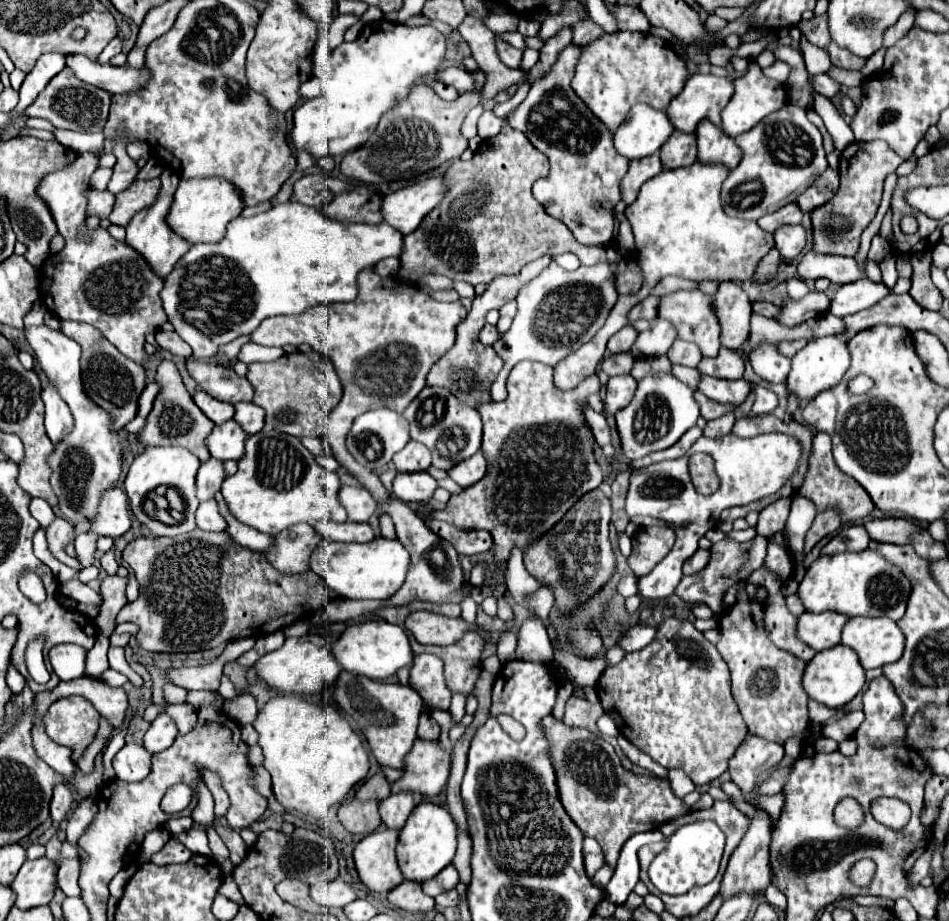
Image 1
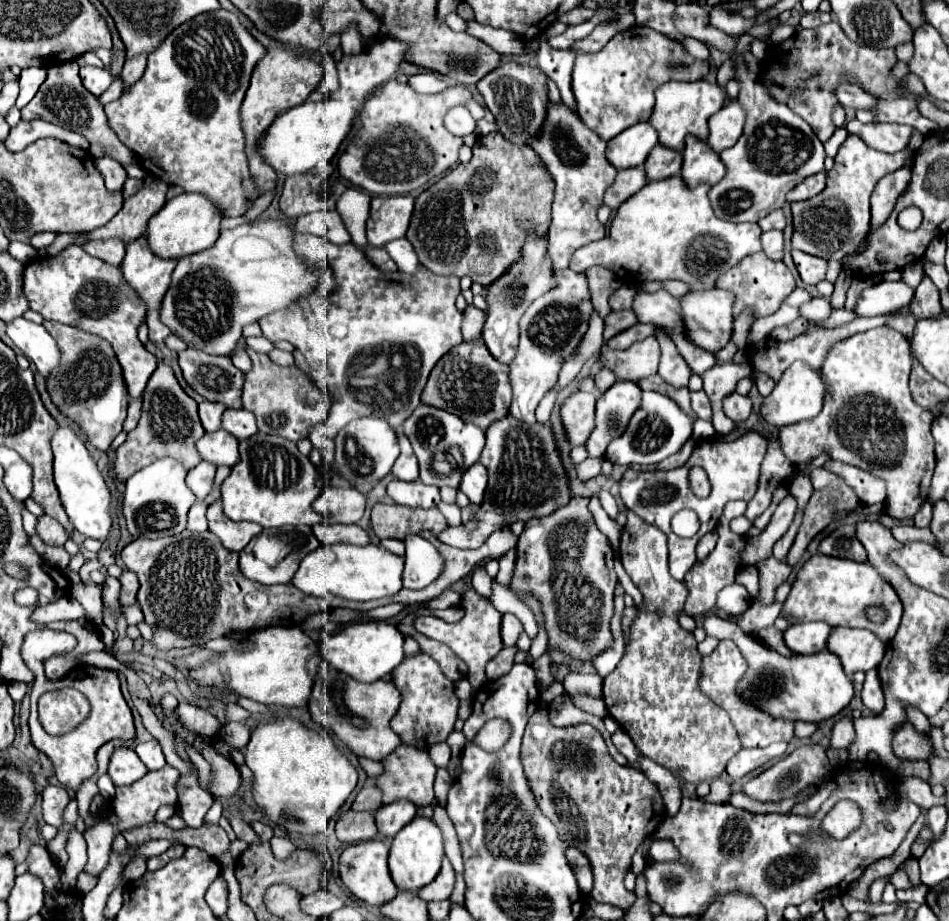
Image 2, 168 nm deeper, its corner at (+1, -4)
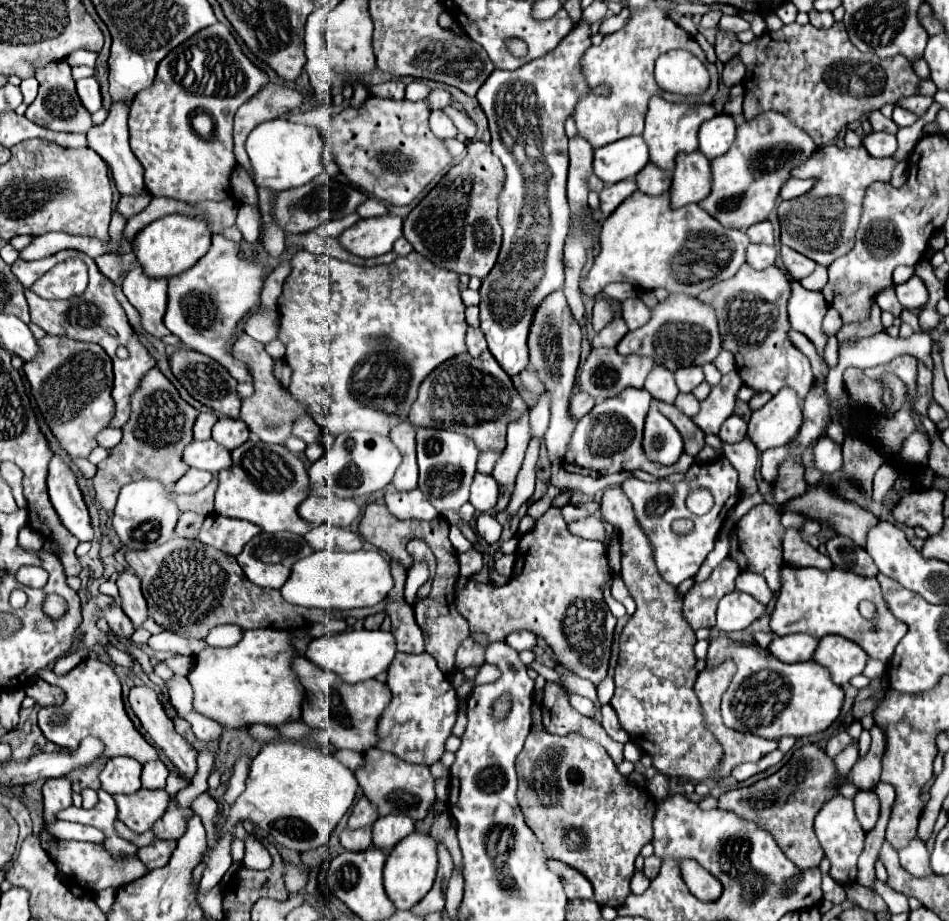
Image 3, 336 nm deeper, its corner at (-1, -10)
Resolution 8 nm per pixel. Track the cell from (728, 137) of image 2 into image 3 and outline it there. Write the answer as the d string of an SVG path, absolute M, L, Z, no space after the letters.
M719 113L713 119L705 121L699 129L699 151L711 161L729 151L735 141L737 125L731 115Z

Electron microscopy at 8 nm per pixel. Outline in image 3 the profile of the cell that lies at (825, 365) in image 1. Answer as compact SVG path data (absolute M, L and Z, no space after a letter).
M783 387L769 403L753 411L747 435L755 447L765 451L771 447L787 445L803 425L803 407L791 387Z

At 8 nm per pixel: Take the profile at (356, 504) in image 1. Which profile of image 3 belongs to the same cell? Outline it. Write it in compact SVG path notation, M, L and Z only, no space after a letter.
M311 493L299 507L299 515L313 525L327 523L335 527L349 527L359 517L359 513L361 507L355 499L343 499L337 495L321 497L317 493Z

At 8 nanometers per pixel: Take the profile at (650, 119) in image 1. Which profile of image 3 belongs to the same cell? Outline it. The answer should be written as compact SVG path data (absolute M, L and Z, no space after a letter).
M641 135L625 137L595 151L593 171L605 183L633 179L649 163L649 149Z

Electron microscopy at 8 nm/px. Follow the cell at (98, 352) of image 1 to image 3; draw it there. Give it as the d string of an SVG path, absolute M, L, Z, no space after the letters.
M45 335L39 339L39 347L43 349L43 357L23 365L23 371L31 383L31 393L61 447L71 457L87 459L97 447L97 433L103 431L115 415L115 401L111 397L111 357L101 345L75 341L63 335Z

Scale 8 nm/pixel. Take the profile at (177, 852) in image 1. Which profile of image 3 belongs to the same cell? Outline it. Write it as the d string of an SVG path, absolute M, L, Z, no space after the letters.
M155 841L155 845L147 847L147 849L139 849L139 859L143 861L143 865L153 871L159 867L165 867L169 863L169 857L173 855L177 847L177 841Z

